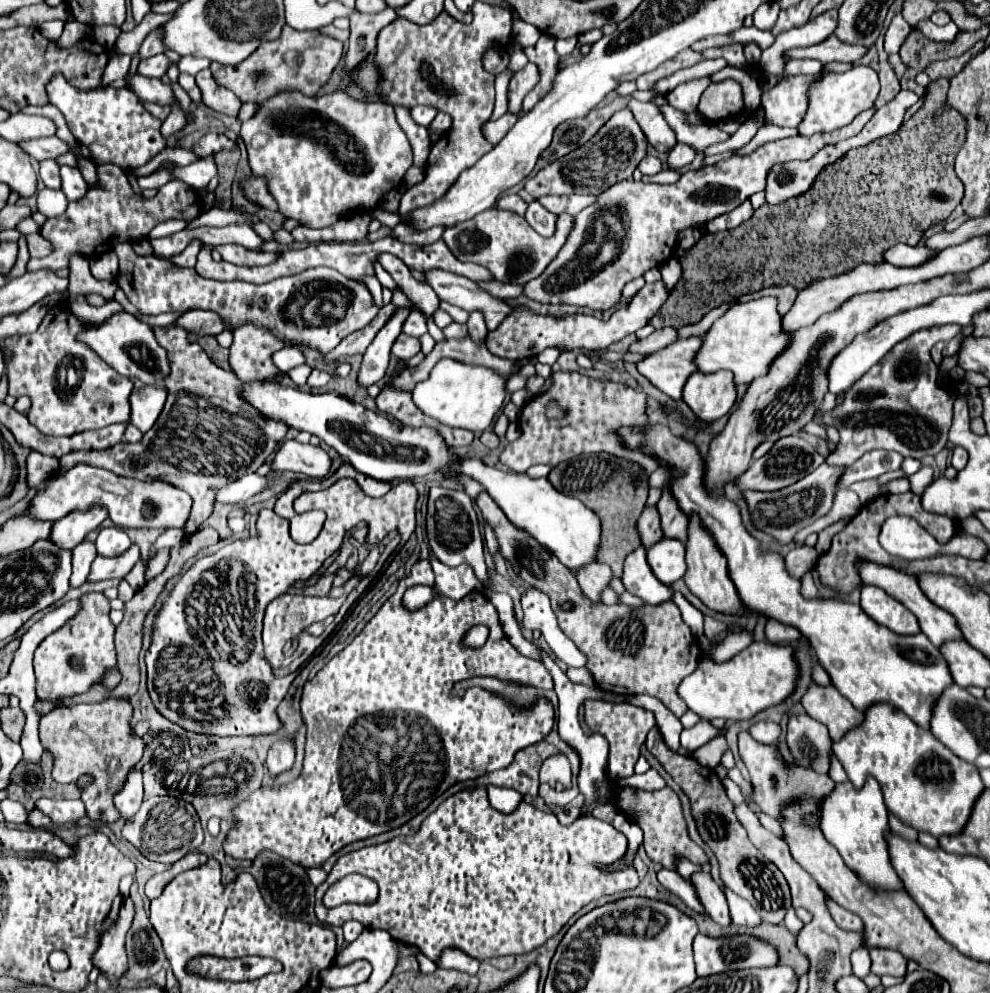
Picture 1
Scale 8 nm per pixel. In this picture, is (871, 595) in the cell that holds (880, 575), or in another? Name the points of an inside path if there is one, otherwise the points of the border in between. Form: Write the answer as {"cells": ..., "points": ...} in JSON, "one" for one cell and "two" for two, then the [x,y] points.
{"cells":"two","points":[[863,585],[879,586],[890,596],[899,600],[918,618],[921,631]]}

